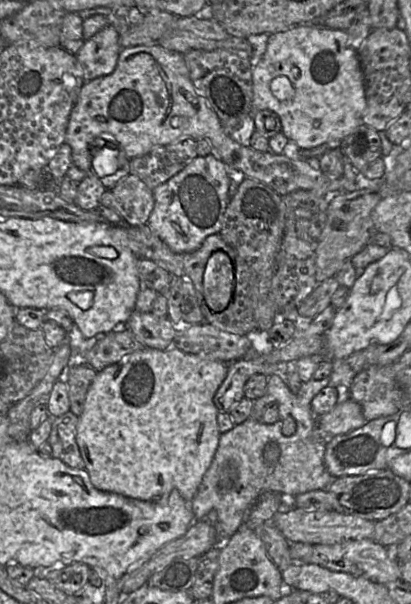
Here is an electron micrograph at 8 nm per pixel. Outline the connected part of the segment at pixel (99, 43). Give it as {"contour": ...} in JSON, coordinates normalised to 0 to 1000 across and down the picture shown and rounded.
{"contour":[[[268,38],[204,68],[182,91],[200,114],[204,134],[273,121],[294,81],[292,58]]]}

